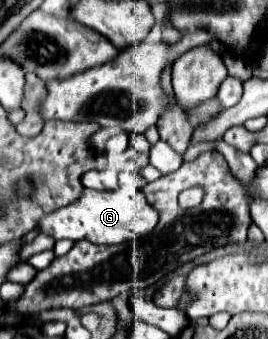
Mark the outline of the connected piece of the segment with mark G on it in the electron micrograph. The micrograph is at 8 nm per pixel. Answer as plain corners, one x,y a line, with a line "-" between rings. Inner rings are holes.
85,188
77,202
63,206
55,212
41,216
39,232
53,236
53,240
89,240
93,244
121,244
125,240
137,240
147,236
159,220
153,206
147,204
141,188
117,188
111,192
99,192

